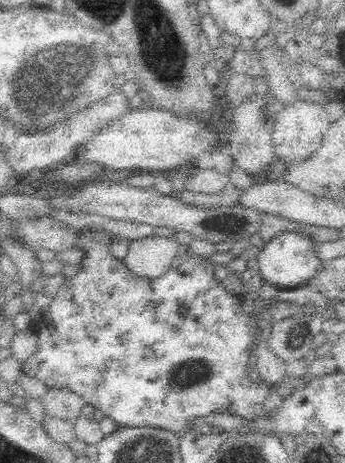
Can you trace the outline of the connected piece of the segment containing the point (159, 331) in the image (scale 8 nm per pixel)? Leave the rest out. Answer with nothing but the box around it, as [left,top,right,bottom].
[21,228,271,436]

